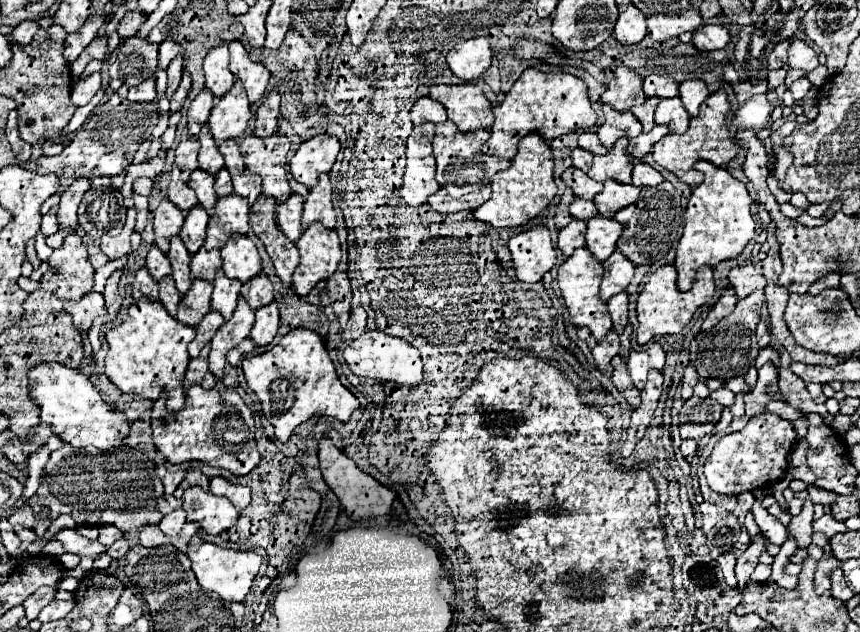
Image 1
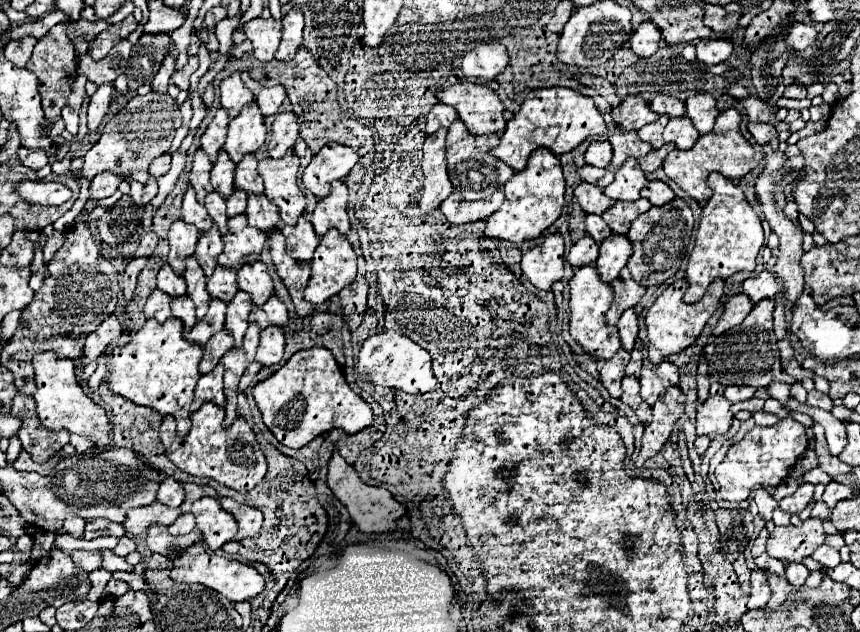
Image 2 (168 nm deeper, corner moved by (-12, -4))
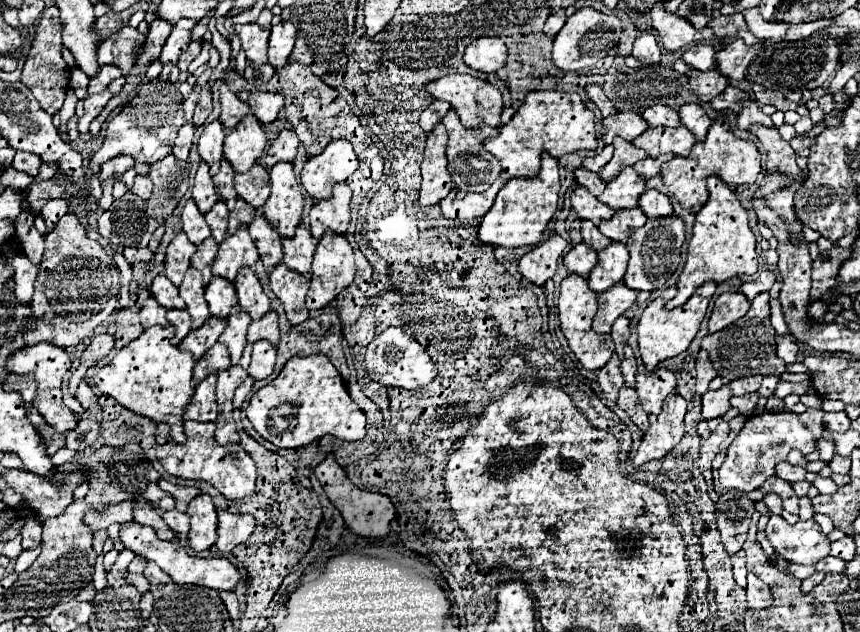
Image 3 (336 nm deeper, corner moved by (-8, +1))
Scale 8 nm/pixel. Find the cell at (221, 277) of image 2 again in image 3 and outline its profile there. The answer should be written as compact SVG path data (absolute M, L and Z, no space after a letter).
M212 276L210 284L206 286L206 302L214 316L228 316L230 308L236 304L236 290L234 284L226 278Z

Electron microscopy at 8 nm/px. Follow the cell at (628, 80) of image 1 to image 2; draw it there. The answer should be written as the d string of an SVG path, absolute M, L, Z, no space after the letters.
M630 95L628 99L622 101L622 105L612 109L612 121L622 131L638 131L640 127L654 123L656 119L658 119L658 115L638 95Z

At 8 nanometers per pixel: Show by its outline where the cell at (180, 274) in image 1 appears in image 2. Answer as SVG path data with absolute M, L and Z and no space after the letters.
M190 257L186 261L186 273L184 273L184 281L188 285L188 297L194 301L196 305L196 317L200 321L200 317L206 315L208 311L208 303L210 303L210 295L206 291L206 275L204 271L198 267L198 261L194 257Z

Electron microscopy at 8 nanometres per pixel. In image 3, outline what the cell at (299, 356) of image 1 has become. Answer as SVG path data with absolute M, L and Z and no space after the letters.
M324 354L292 356L270 384L254 392L246 416L254 430L278 448L300 448L324 434L348 442L360 440L366 434L364 412L350 398L342 376Z

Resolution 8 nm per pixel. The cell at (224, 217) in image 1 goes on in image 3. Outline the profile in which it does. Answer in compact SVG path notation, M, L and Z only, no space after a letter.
M240 224L234 234L226 234L222 240L216 260L212 264L212 274L220 274L228 280L236 278L238 268L252 266L258 260L258 250L248 234L248 226Z

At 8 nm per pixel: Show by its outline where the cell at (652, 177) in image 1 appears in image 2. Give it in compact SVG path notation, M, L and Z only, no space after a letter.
M650 181L644 187L644 191L640 191L640 197L648 199L656 207L662 207L662 205L666 205L666 203L670 203L674 199L674 191L662 181Z

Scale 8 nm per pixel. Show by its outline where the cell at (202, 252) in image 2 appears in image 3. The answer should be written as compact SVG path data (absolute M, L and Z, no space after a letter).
M210 236L210 238L206 238L206 242L202 242L202 244L198 246L196 254L194 254L192 260L190 260L190 264L192 264L196 270L202 272L202 276L204 276L204 286L206 286L206 284L210 282L210 278L212 278L212 270L210 270L210 268L212 268L216 250L218 250L218 244L216 244L216 240Z

